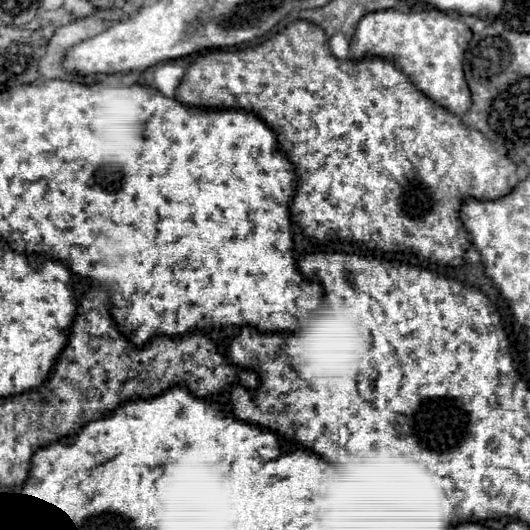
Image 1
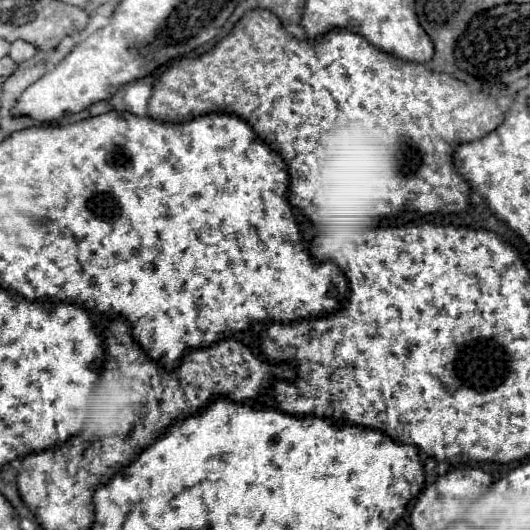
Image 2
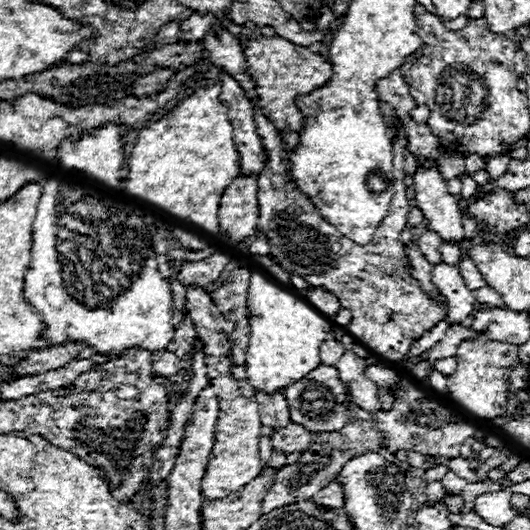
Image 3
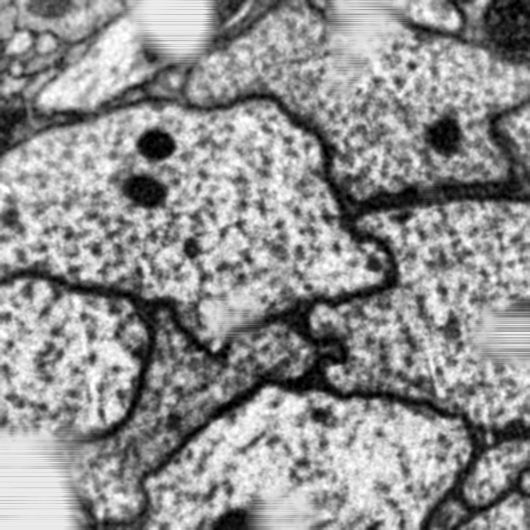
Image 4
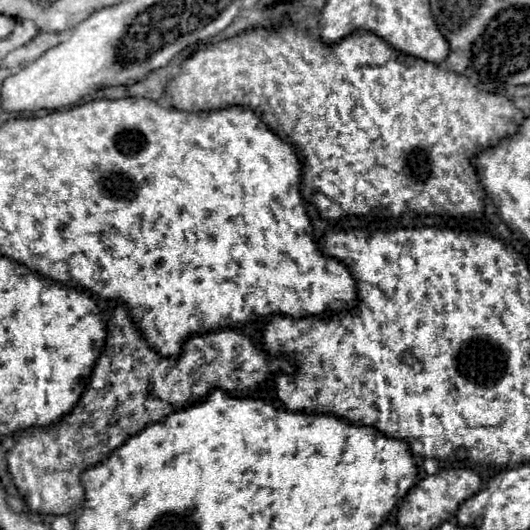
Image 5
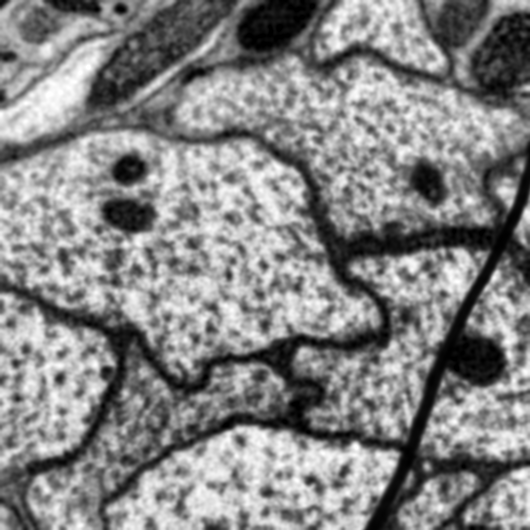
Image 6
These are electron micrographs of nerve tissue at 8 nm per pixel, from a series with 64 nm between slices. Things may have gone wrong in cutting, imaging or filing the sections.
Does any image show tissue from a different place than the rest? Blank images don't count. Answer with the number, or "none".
3

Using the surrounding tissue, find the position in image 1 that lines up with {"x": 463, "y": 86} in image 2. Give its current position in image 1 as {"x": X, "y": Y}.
{"x": 490, "y": 148}

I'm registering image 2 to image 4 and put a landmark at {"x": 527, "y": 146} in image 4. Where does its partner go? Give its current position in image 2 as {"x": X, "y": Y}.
{"x": 492, "y": 180}

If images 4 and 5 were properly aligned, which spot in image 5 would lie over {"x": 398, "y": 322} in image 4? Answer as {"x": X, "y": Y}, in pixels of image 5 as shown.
{"x": 351, "y": 340}

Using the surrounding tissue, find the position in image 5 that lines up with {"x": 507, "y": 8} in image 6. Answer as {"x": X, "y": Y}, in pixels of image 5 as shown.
{"x": 506, "y": 0}

